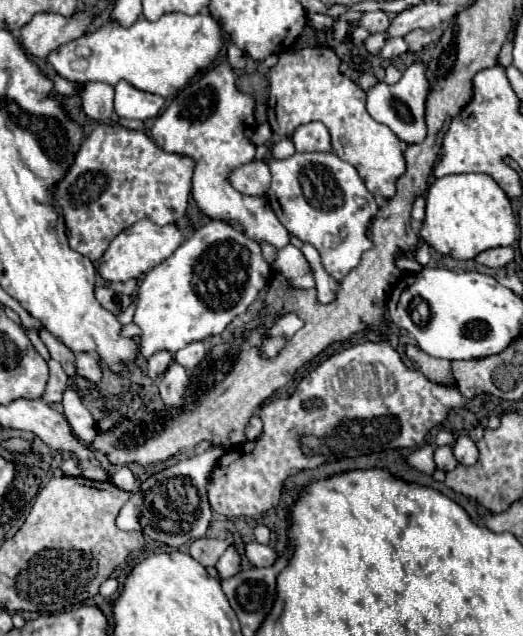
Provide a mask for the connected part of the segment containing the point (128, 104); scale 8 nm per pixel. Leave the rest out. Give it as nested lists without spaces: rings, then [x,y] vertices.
[[[121,80],[115,86],[115,112],[123,118],[137,118],[137,120],[155,118],[161,112],[163,102],[165,100],[161,96],[143,92],[125,80]]]

